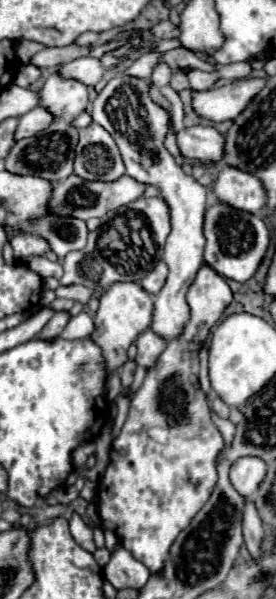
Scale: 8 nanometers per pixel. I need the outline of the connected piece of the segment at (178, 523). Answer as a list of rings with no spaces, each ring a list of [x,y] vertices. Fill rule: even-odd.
[[[202,264],[196,280],[188,290],[188,304],[190,304],[190,322],[186,324],[182,336],[178,340],[170,340],[166,350],[160,354],[154,368],[148,370],[144,384],[130,400],[130,412],[122,426],[120,436],[112,442],[110,450],[110,464],[98,482],[98,512],[108,530],[112,530],[132,552],[132,556],[142,562],[150,572],[162,570],[166,562],[170,544],[176,540],[178,532],[186,528],[186,524],[196,516],[196,512],[206,504],[214,484],[218,480],[216,474],[216,456],[224,448],[224,440],[218,428],[210,420],[210,408],[206,402],[204,392],[196,386],[198,382],[198,348],[200,342],[208,338],[210,328],[220,320],[226,306],[232,302],[232,290],[226,280],[210,266]],[[148,426],[166,426],[168,428],[168,442],[160,444],[146,434]]]

